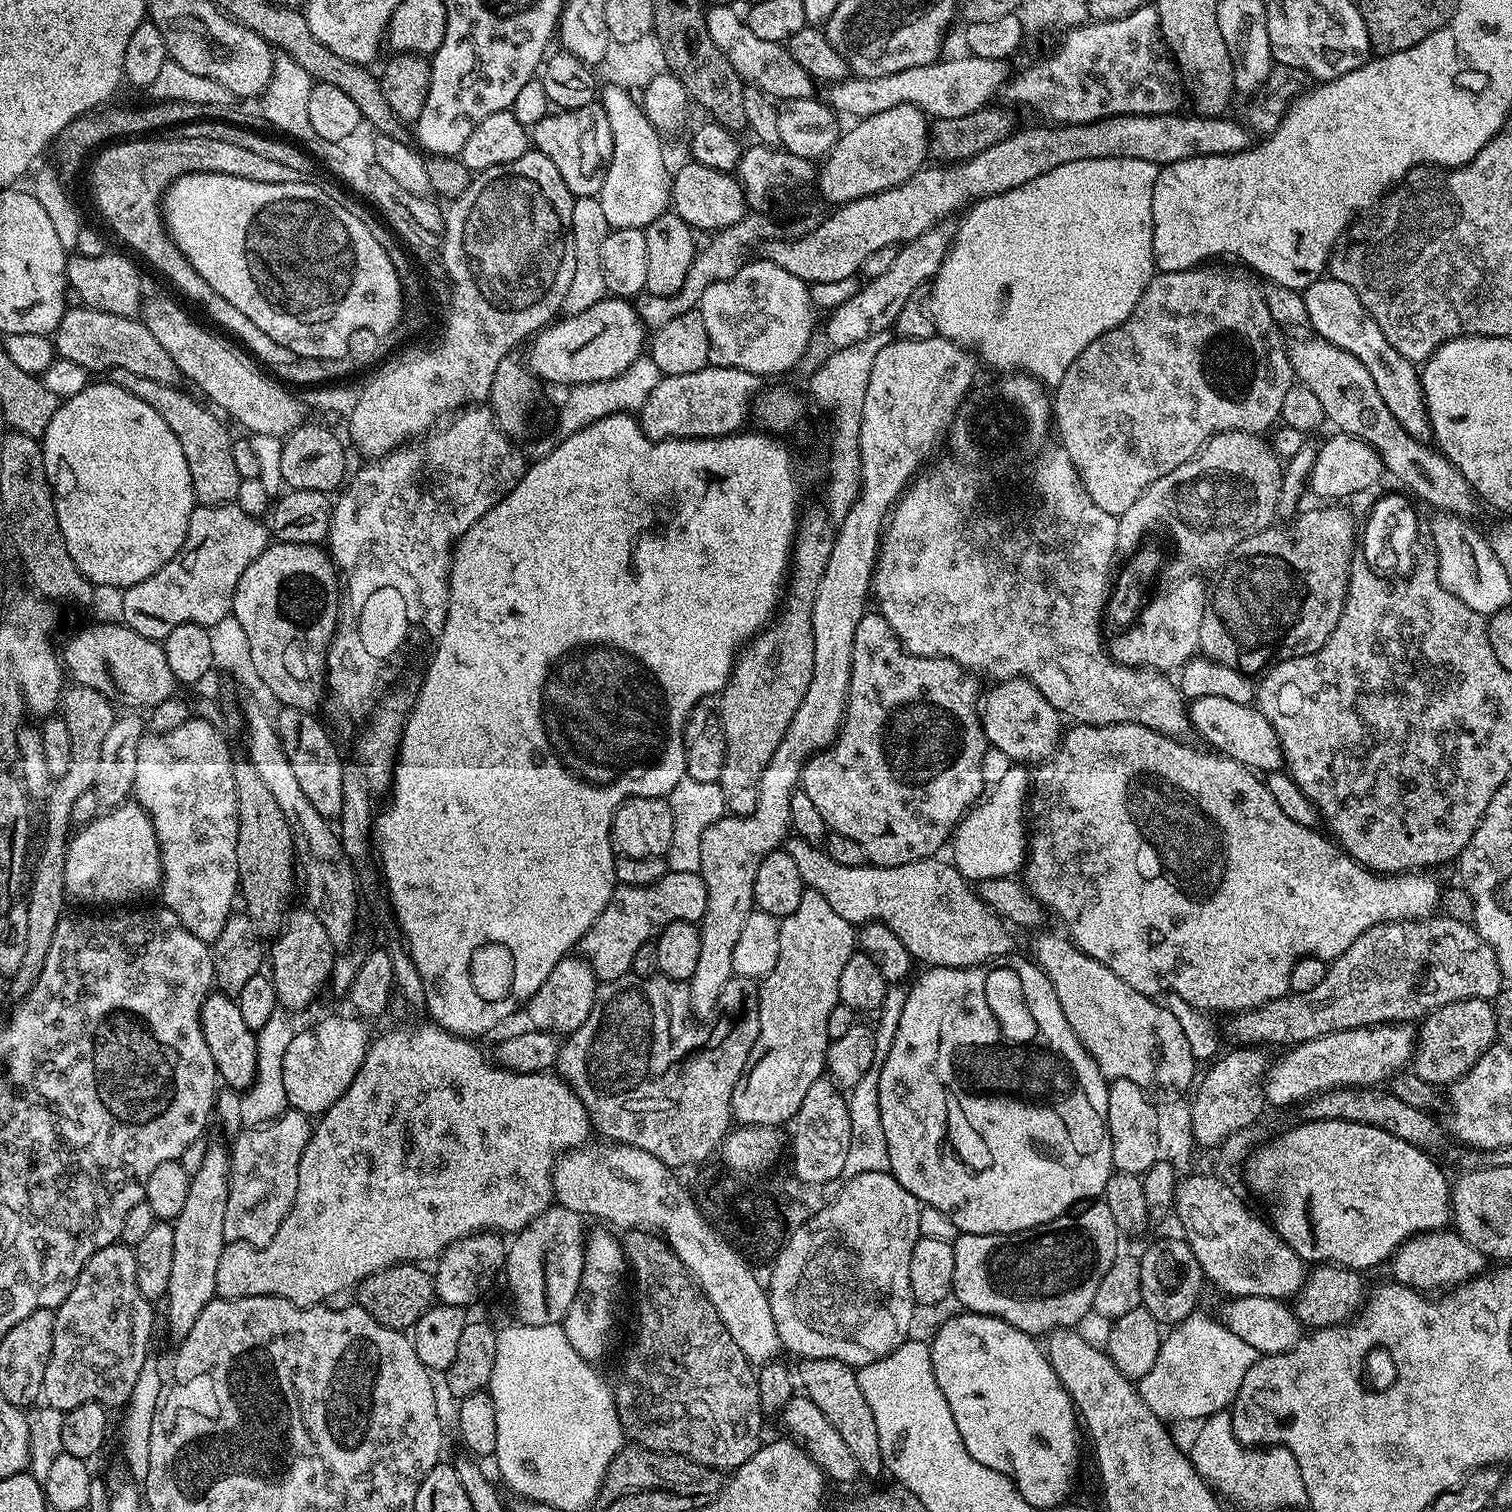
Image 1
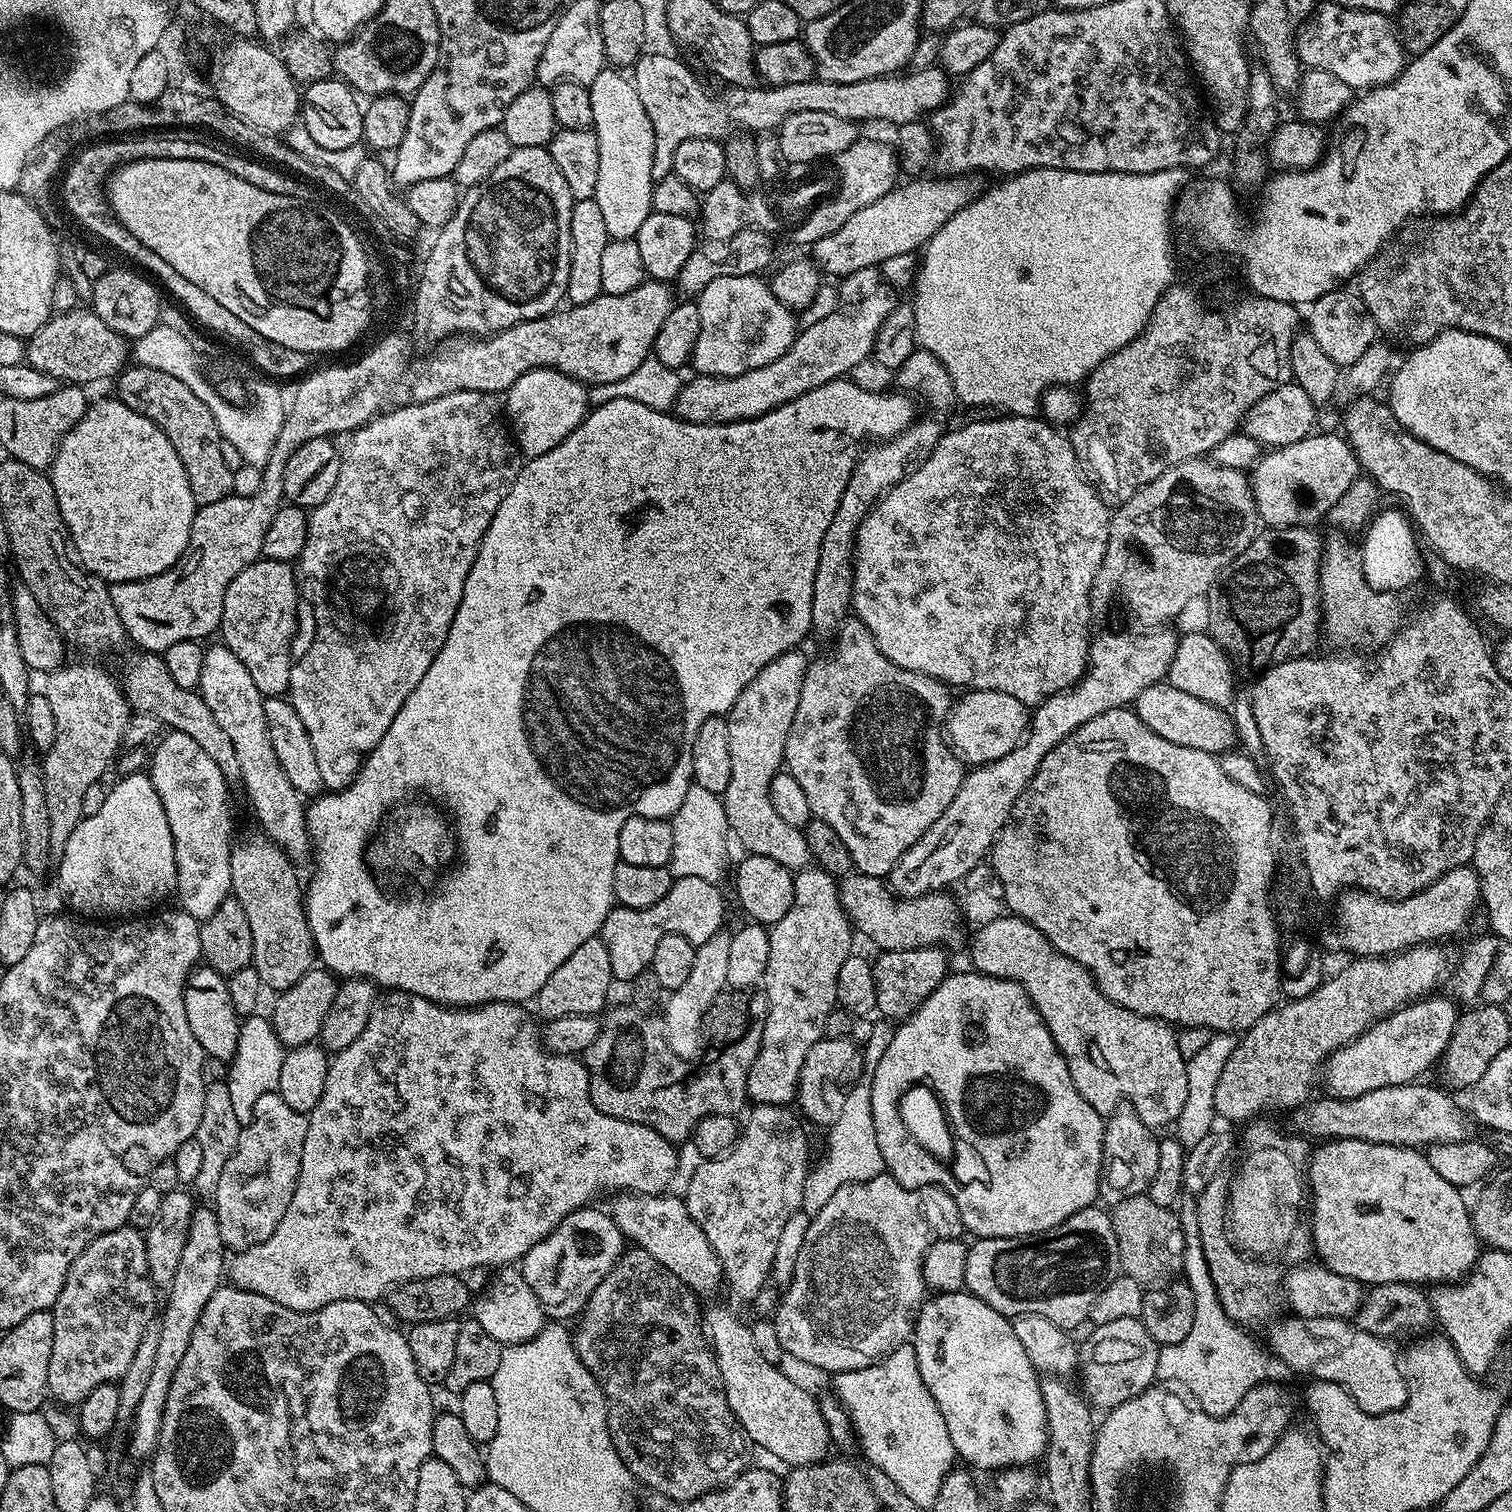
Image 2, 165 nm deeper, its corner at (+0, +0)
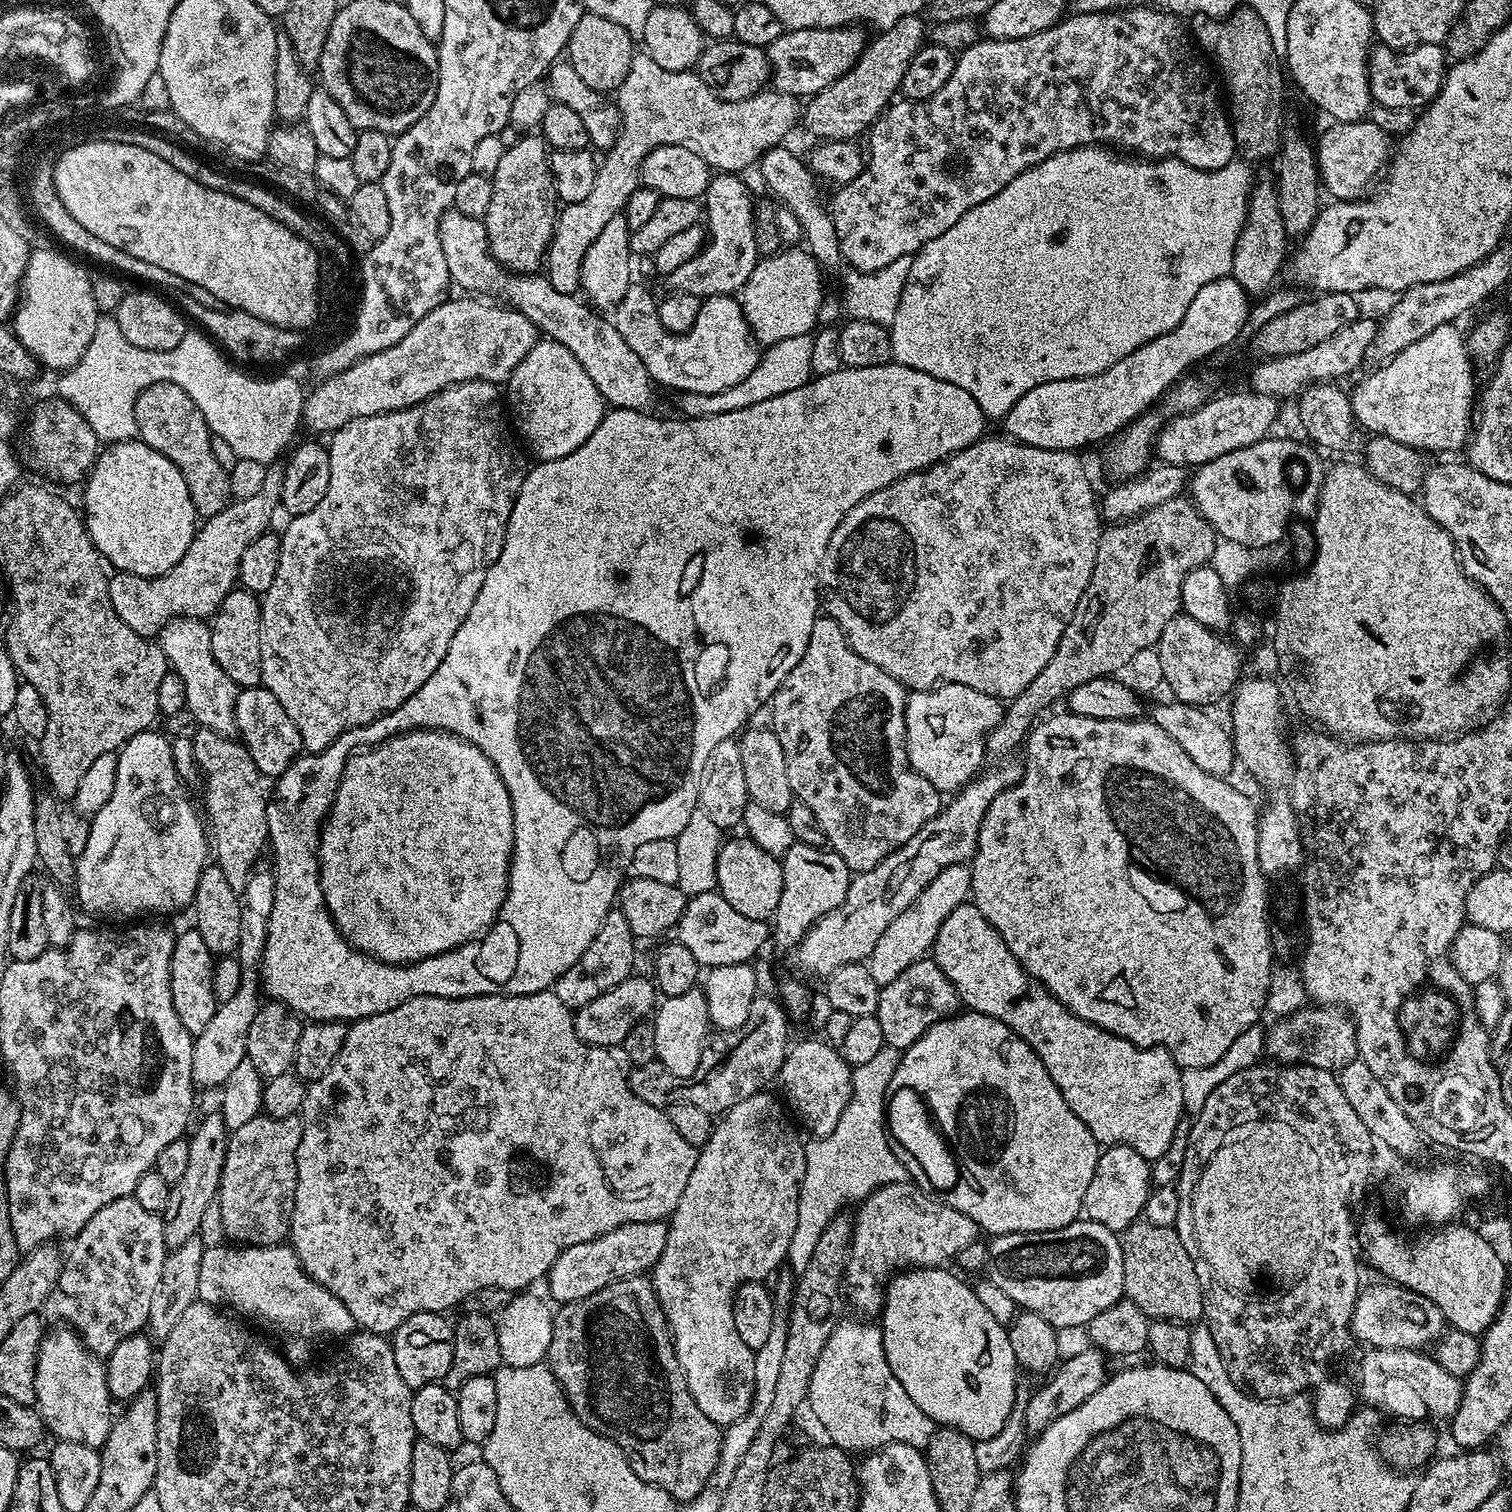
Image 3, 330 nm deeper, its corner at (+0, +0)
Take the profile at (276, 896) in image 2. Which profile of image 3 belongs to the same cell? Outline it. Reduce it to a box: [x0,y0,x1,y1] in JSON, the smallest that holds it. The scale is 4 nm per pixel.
[191,727,269,894]

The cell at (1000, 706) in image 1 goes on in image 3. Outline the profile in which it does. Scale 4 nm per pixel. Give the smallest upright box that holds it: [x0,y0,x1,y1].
[904,684,1004,794]

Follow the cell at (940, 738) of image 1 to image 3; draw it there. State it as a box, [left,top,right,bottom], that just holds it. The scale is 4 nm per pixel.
[772,614,942,873]

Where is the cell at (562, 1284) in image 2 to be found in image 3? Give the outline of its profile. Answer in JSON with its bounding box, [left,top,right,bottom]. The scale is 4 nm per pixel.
[546,1220,668,1304]

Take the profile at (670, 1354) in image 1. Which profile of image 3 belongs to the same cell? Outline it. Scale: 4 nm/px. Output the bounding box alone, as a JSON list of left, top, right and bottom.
[546,1274,723,1502]

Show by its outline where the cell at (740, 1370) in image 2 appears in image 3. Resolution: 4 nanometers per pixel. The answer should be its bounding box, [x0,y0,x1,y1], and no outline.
[650,1090,806,1426]

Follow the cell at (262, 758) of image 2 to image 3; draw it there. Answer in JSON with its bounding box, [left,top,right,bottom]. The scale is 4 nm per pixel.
[158,616,238,736]

